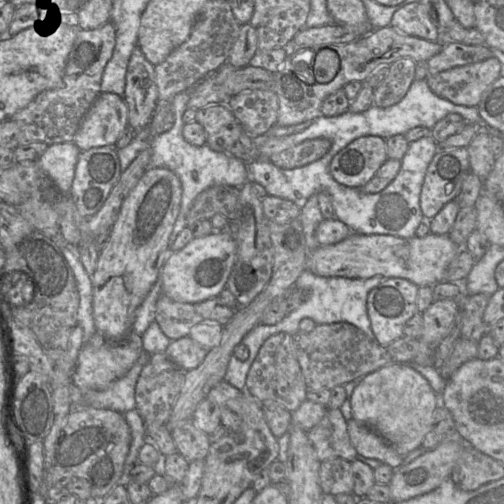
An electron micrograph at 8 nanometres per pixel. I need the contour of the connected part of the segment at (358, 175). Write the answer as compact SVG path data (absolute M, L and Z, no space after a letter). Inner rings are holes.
M362 136L333 157L330 173L338 183L359 188L374 177L387 159L386 139Z

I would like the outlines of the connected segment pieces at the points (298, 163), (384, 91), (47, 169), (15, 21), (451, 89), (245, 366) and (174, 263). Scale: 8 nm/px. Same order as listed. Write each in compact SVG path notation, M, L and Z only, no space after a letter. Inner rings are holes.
M326 138L310 139L273 154L269 160L283 169L298 168L322 158L330 147L331 142Z
M410 57L392 62L386 78L374 88L373 106L385 108L398 103L414 81L415 69L416 61Z
M73 142L52 144L38 159L40 168L63 194L70 192L80 152Z
M26 3L15 8L6 35L13 36L37 24L65 24L78 27L77 12L60 12L43 5Z
M492 56L486 60L429 74L427 83L438 96L454 104L477 106L487 88L501 76L502 64Z
M306 269L298 277L294 286L308 292L307 300L296 310L287 314L279 323L275 325L258 324L247 334L242 339L241 343L248 348L249 356L245 361L240 361L234 355L230 357L227 371L224 376L225 382L241 391L246 391L245 385L248 371L262 344L270 336L277 333L287 333L290 335L296 333L299 331L300 321L304 318L312 319L316 325L347 322L358 327L370 340L376 341L367 313L367 297L368 293L385 279L387 278L382 276L374 276L368 279L321 277Z
M213 231L211 234L200 238L193 238L181 250L171 253L161 269L162 293L170 299L181 303L197 303L210 298L218 297L226 288L226 283L236 256L236 243L227 233Z

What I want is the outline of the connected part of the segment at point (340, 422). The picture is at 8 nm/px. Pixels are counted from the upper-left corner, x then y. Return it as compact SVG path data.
M328 408L322 420L310 429L307 435L320 462L333 458L343 458L353 462L357 458L358 453L348 435L347 421L339 408Z

